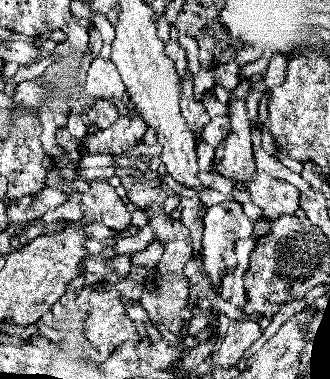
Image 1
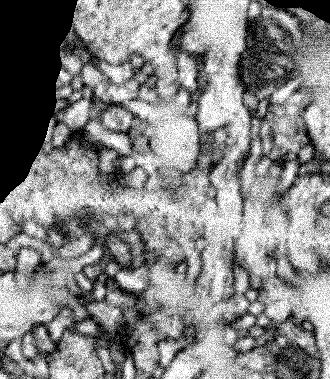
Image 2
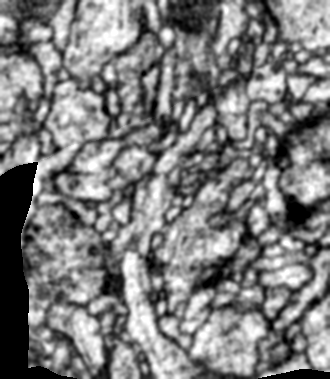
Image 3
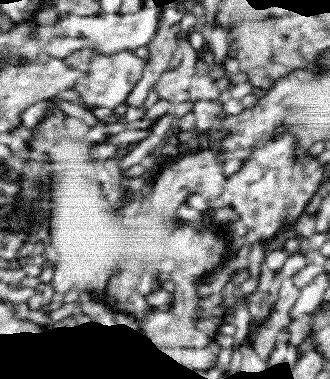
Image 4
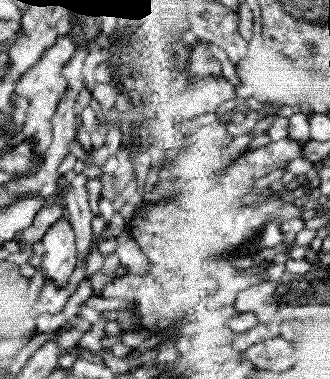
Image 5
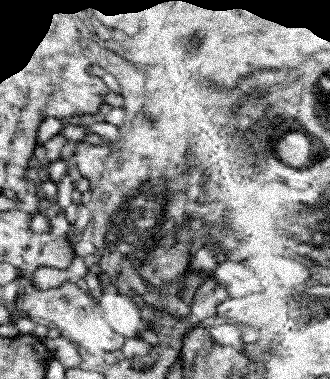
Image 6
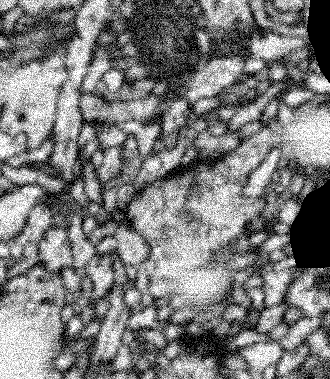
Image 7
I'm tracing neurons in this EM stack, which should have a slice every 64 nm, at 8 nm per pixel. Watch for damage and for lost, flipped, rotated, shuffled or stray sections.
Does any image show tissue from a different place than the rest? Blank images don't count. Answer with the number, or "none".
6

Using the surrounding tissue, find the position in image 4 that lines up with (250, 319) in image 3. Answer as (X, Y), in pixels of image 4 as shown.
(326, 251)

